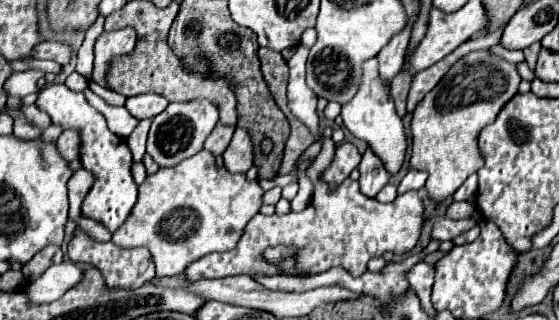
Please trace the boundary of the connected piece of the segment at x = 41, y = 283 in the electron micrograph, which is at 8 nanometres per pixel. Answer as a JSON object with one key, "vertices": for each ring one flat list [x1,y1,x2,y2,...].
{"vertices":[[61,262,51,266,45,274,41,274,35,282,25,286,25,294,31,304,47,304,57,300,65,290,71,290,83,274,83,268,79,268,73,262]]}

